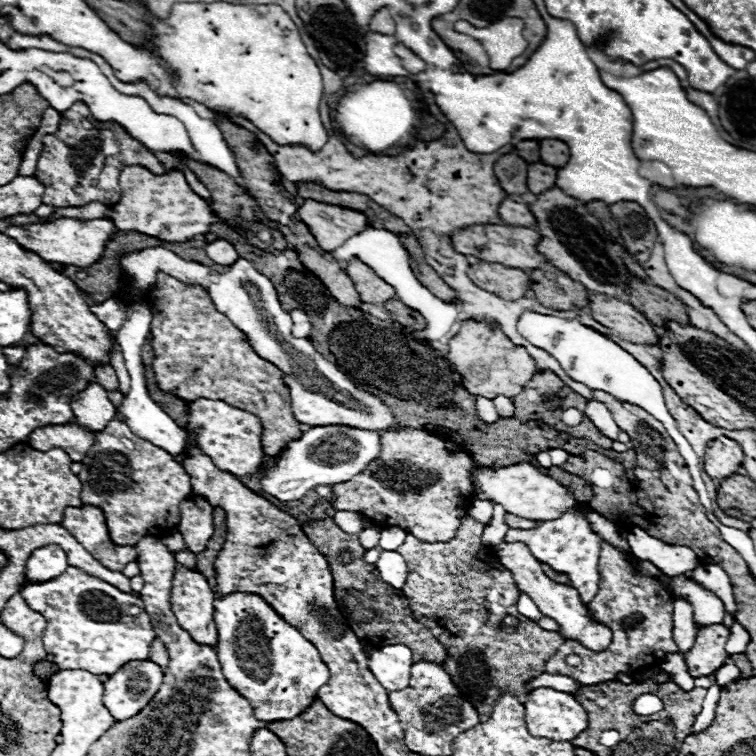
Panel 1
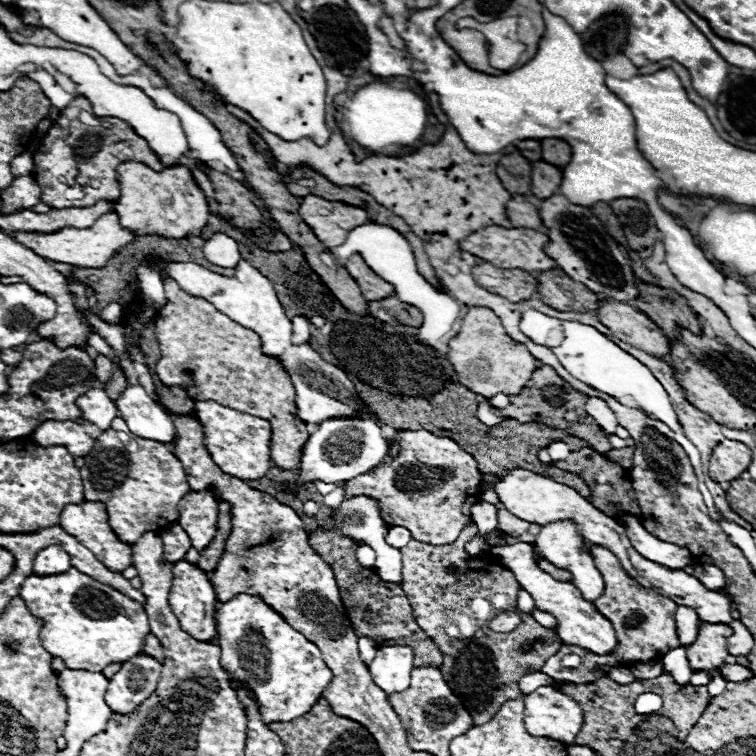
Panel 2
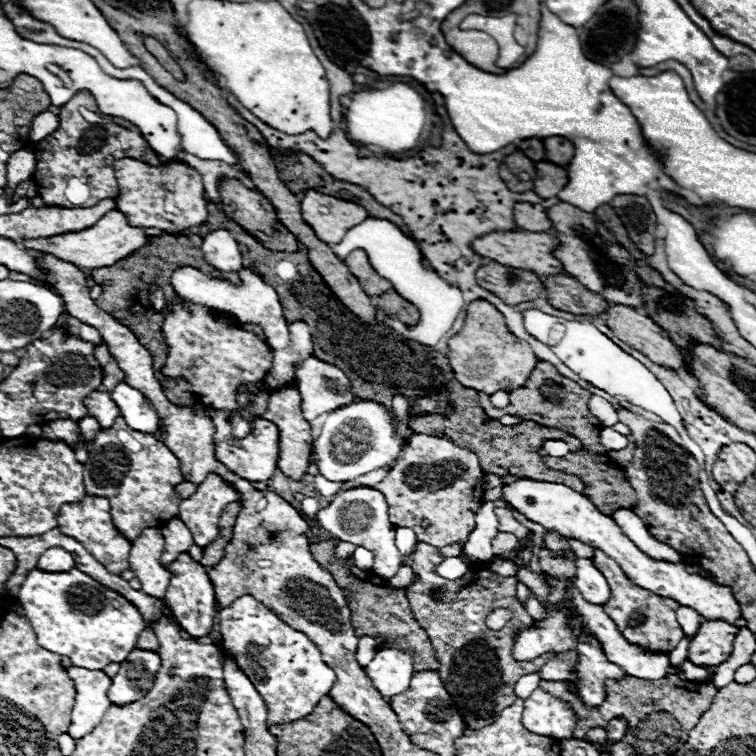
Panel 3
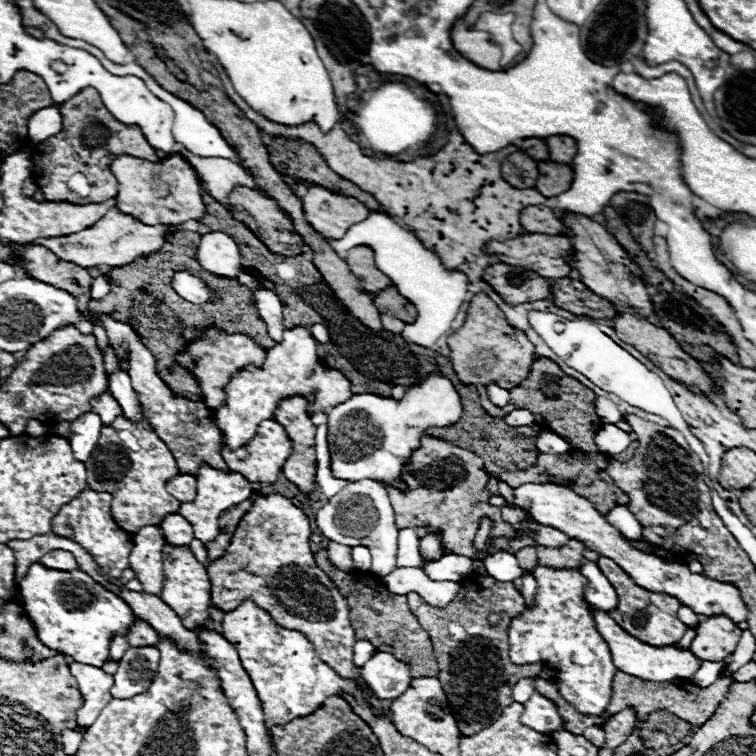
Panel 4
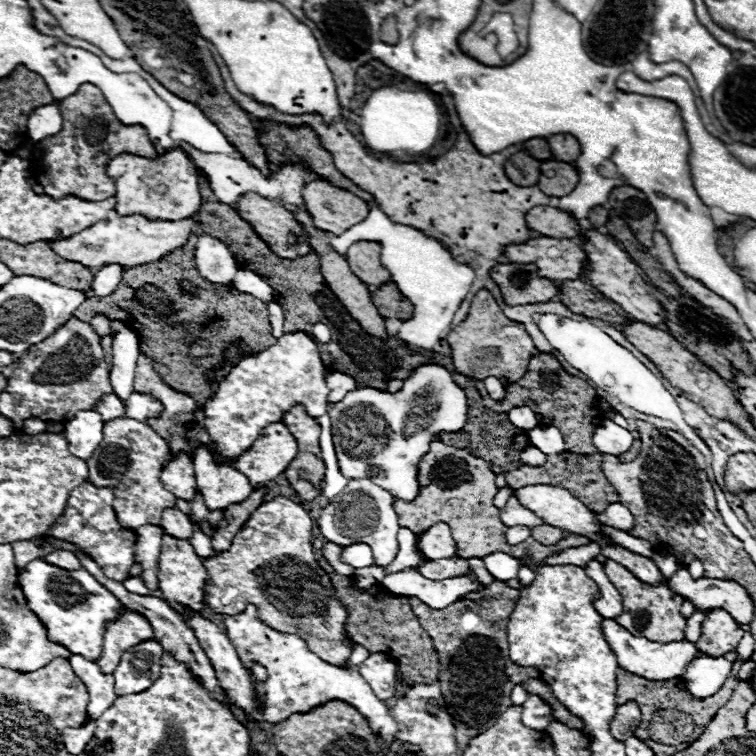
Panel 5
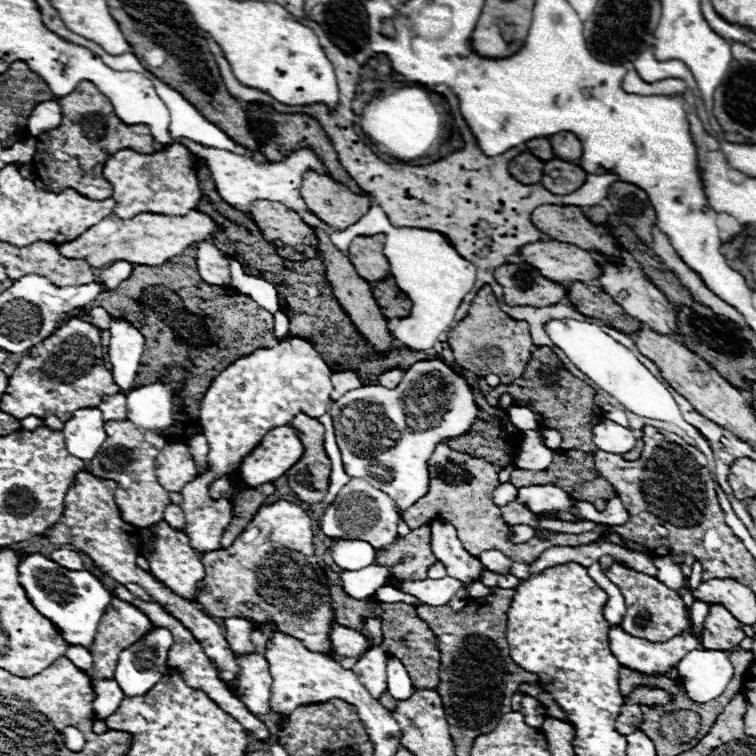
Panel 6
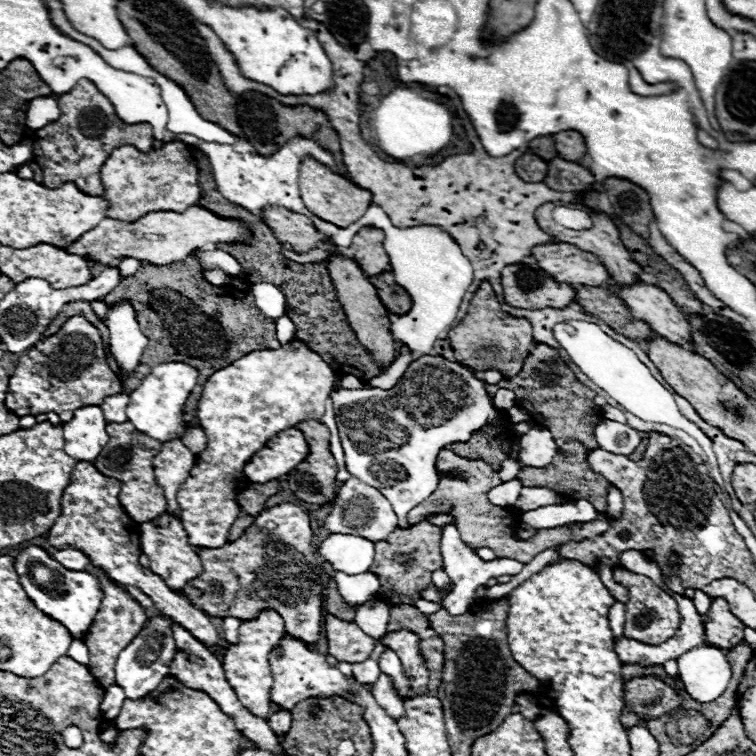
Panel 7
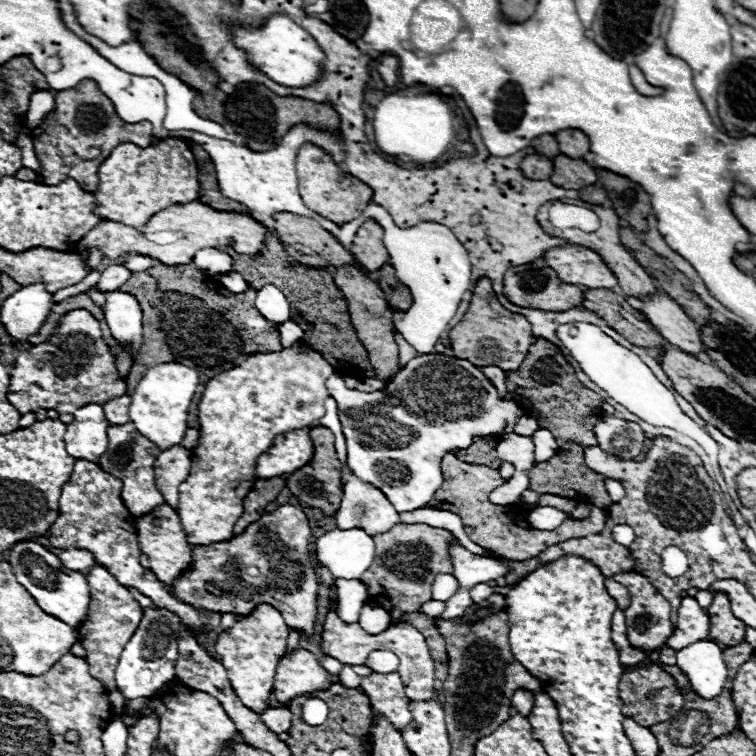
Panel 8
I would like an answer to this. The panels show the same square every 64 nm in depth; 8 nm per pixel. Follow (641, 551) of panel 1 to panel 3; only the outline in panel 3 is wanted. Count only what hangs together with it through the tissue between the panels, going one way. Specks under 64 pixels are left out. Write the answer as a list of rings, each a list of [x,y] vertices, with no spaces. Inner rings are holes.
[[[616,510],[616,514],[612,514],[612,520],[624,530],[624,534],[628,534],[628,538],[648,556],[658,558],[658,560],[666,560],[666,562],[684,562],[686,558],[676,552],[674,548],[670,548],[668,544],[662,544],[658,540],[654,540],[644,522],[632,512],[632,510]]]

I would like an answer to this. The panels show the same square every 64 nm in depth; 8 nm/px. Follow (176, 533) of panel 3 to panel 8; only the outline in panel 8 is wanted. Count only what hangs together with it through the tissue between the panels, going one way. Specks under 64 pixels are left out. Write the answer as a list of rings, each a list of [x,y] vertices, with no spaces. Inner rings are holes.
[[[176,446],[176,448],[164,450],[156,460],[158,460],[156,486],[164,494],[164,500],[176,510],[178,486],[186,480],[190,472],[190,450]]]

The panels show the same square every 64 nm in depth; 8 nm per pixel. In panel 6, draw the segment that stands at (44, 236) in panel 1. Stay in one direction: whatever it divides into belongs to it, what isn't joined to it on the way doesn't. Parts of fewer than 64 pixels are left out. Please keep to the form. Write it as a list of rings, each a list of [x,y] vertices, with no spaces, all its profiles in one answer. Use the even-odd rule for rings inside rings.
[[[190,210],[186,216],[166,216],[166,214],[138,214],[132,220],[122,220],[110,214],[104,218],[104,222],[98,222],[80,238],[60,244],[60,254],[66,254],[68,258],[80,258],[86,260],[90,266],[106,266],[110,262],[126,260],[130,264],[148,264],[148,266],[160,266],[168,262],[174,256],[184,254],[186,248],[192,244],[198,244],[202,240],[212,240],[220,226],[214,224],[212,218],[204,216],[198,210]]]

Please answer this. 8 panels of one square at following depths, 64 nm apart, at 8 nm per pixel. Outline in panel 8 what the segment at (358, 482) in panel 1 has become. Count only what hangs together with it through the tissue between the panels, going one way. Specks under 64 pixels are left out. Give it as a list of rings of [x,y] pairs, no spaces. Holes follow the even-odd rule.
[[[446,454],[442,460],[442,474],[444,474],[444,482],[434,496],[432,508],[458,514],[462,518],[464,530],[466,530],[468,538],[472,538],[472,542],[476,542],[482,548],[494,550],[500,556],[510,558],[510,560],[526,560],[526,558],[536,556],[538,552],[546,550],[546,546],[564,542],[566,538],[584,538],[588,534],[598,534],[604,528],[606,512],[588,504],[588,508],[590,508],[588,518],[584,518],[584,520],[568,518],[562,522],[562,526],[558,526],[554,530],[536,530],[526,522],[528,510],[524,506],[520,506],[520,504],[498,506],[488,500],[488,494],[506,482],[498,470],[480,466],[480,464],[466,464],[466,462],[460,462],[454,454]]]

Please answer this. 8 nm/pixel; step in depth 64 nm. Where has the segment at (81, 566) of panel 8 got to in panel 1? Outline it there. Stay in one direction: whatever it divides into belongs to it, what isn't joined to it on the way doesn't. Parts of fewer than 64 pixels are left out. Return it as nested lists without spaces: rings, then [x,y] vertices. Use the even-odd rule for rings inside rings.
[[[42,546],[32,552],[26,566],[26,580],[28,582],[48,582],[60,576],[68,568],[66,552],[60,546]]]

